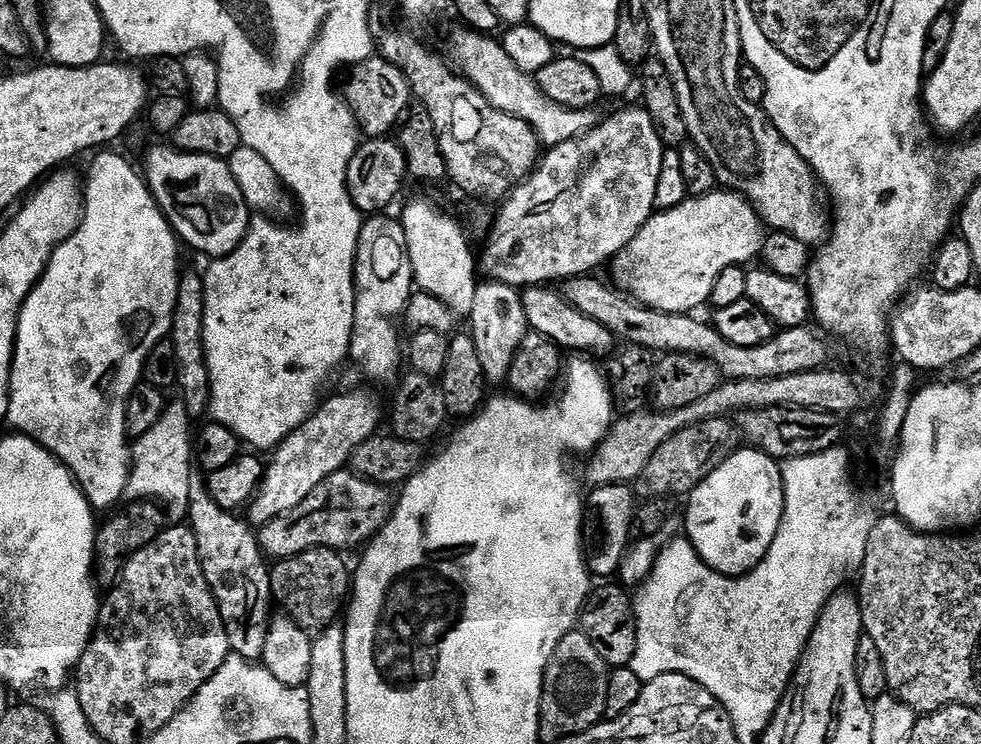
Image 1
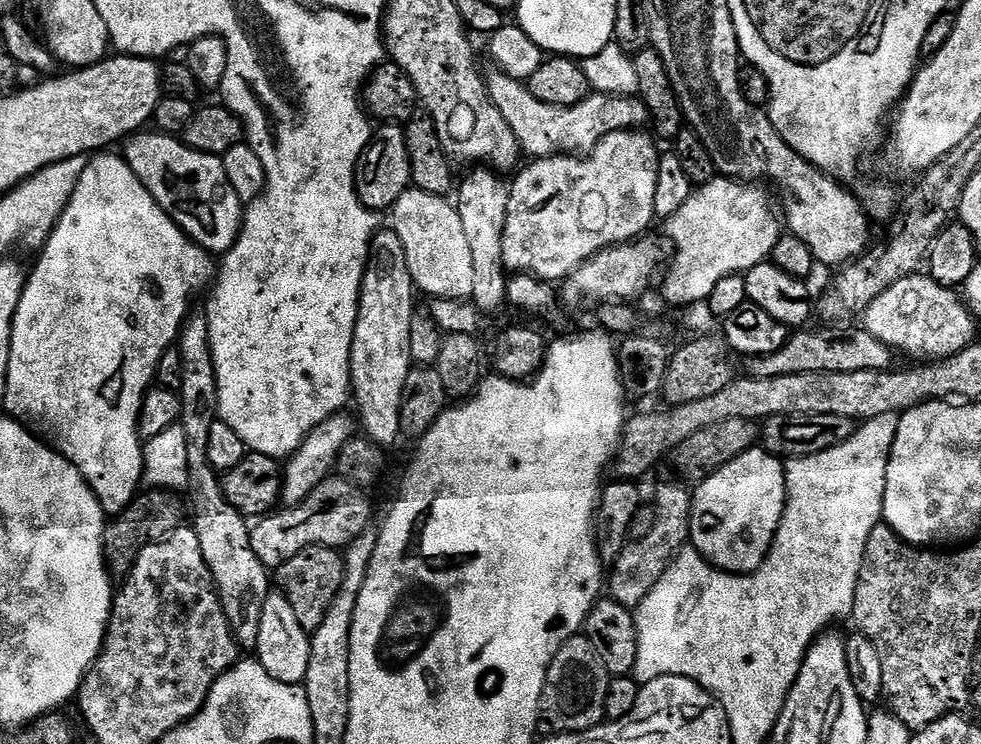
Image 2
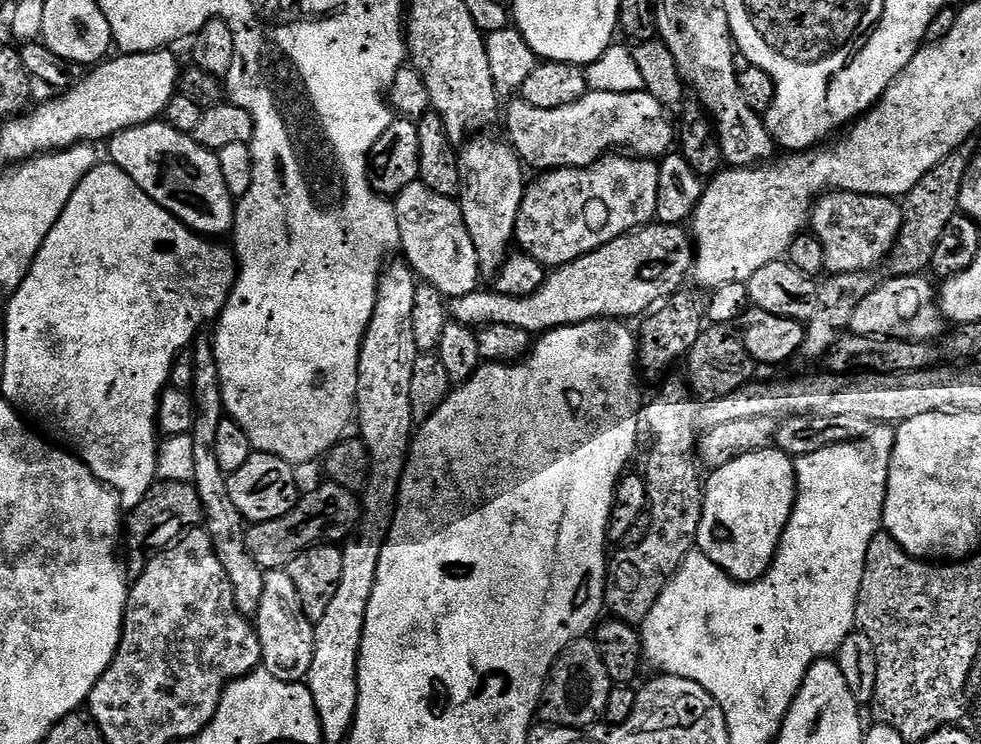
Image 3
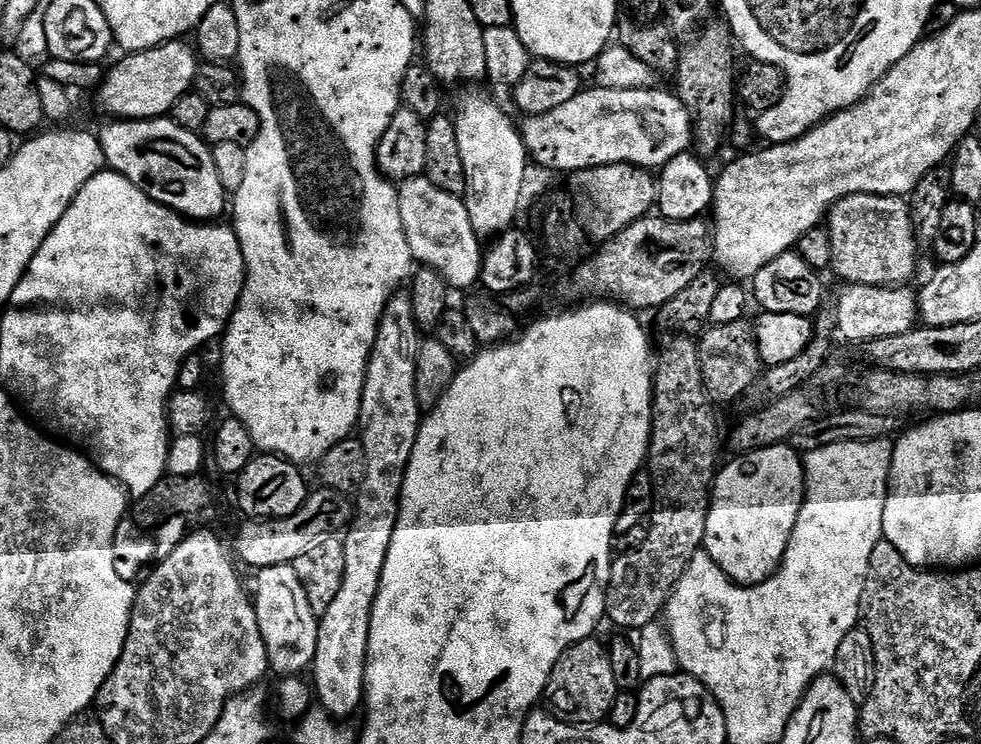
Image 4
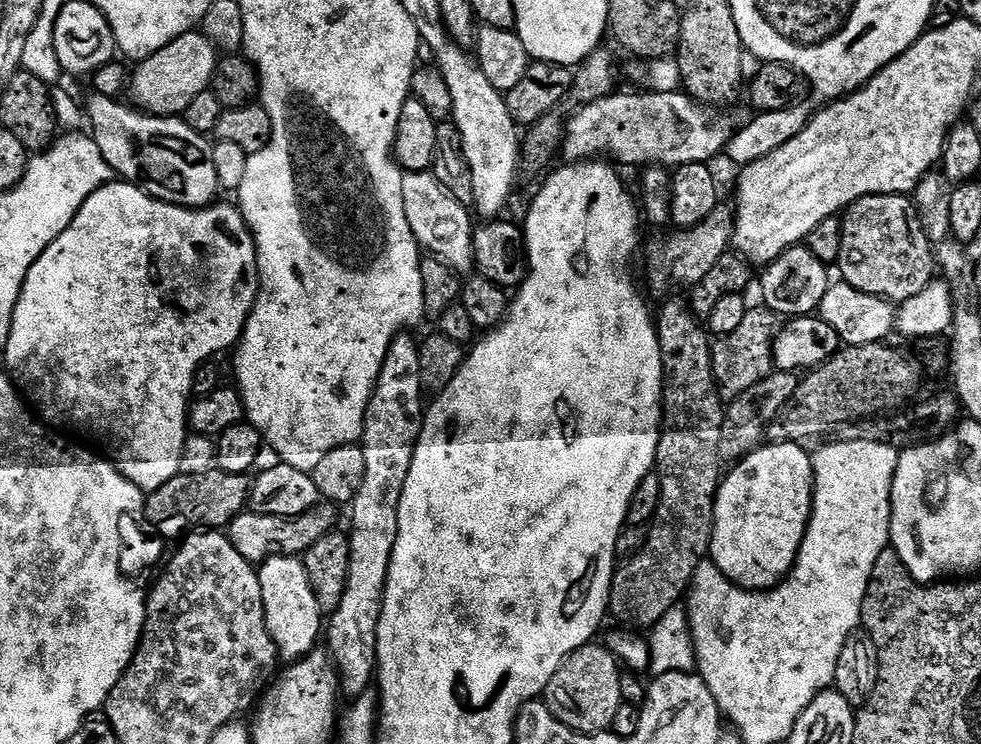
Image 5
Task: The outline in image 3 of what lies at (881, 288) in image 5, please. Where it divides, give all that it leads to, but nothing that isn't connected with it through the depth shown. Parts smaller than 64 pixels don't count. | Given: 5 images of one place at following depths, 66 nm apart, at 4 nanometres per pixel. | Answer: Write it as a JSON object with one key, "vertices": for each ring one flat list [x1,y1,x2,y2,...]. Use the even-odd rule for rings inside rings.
{"vertices":[[827,191,810,213,810,231,826,250,826,269,833,272,871,272,887,261,902,224,902,208,890,196]]}

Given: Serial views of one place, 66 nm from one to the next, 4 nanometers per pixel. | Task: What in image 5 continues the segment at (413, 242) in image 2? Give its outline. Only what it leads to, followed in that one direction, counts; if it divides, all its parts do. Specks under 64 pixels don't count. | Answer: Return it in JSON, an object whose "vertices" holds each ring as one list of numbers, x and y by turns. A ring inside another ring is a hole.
{"vertices":[[431,171,410,172,405,175,402,202,406,206,406,222,410,222,410,230,420,243,421,249,427,255,446,262,446,266,450,266,457,274,468,271,471,273,474,268,472,259,474,223,472,224,473,217,469,209,459,204]]}

